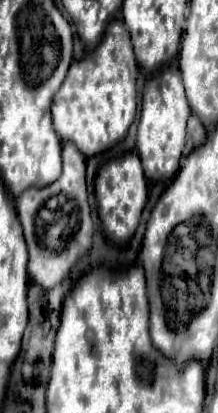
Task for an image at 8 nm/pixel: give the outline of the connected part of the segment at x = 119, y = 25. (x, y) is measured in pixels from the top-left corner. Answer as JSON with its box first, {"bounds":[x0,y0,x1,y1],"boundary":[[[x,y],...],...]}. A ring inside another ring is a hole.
{"bounds":[52,19,138,157],"boundary":[[[112,19],[100,45],[84,59],[70,65],[68,77],[54,97],[52,119],[60,139],[72,141],[86,157],[122,141],[136,117],[138,65],[132,53],[132,39],[122,21]]]}

